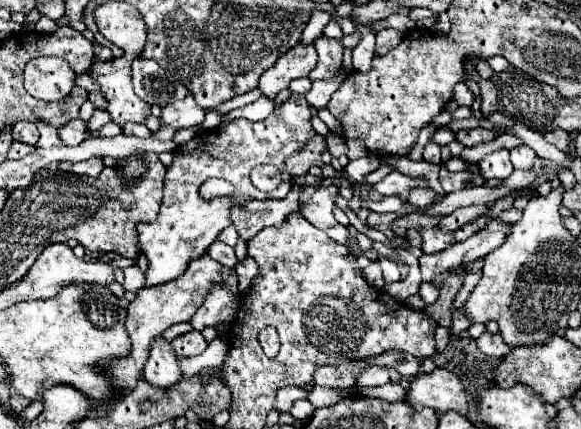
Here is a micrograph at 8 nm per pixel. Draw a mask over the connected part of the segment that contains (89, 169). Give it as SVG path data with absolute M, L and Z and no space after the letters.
M90 157L86 161L80 163L70 163L70 161L62 161L60 163L62 171L70 171L70 173L78 173L78 175L90 175L90 177L98 177L104 169L104 159L102 157Z

